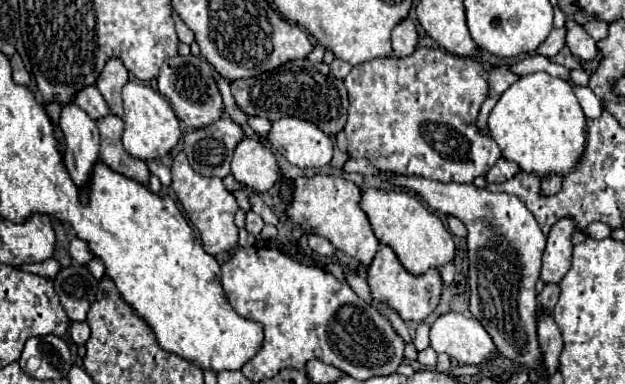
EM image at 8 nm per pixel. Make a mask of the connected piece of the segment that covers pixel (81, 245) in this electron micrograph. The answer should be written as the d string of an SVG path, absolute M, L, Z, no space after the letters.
M72 239L70 241L70 257L74 263L88 265L88 261L92 259L92 253L88 251L88 245L82 239Z

